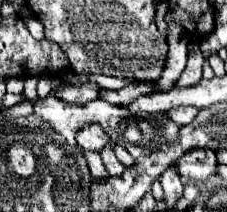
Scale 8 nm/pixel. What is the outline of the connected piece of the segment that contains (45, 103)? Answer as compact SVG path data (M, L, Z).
M49 94L47 98L35 98L33 100L33 116L41 118L45 124L49 124L67 144L75 144L75 132L81 126L99 124L135 160L151 154L159 144L167 144L167 142L175 140L175 136L179 134L179 128L181 128L173 120L167 120L167 112L131 114L131 112L127 112L127 108L113 106L113 104L105 102L105 100L95 100L95 102L87 102L87 104L67 104L67 102L63 102L61 98L57 98L53 94Z

